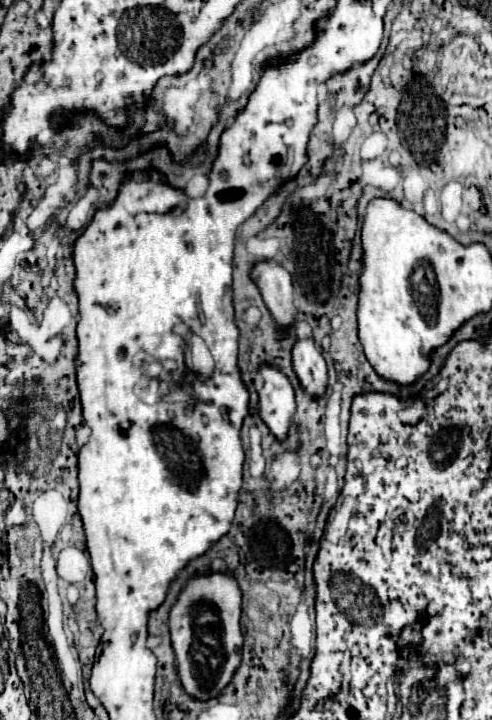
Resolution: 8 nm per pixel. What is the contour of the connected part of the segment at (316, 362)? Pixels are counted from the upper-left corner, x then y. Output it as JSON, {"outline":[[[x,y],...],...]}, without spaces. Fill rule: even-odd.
{"outline":[[[313,337],[297,339],[293,347],[293,369],[311,395],[323,395],[327,387],[327,365]]]}

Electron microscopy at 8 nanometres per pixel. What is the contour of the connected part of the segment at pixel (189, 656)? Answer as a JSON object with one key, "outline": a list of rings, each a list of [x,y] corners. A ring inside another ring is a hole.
{"outline":[[[209,571],[187,579],[169,613],[171,641],[185,691],[201,701],[217,697],[241,663],[243,635],[239,627],[242,593],[229,571]]]}

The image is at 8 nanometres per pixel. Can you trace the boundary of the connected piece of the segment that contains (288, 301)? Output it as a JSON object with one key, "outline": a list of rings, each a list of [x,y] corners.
{"outline":[[[259,261],[251,279],[259,287],[263,301],[271,315],[275,317],[279,327],[287,327],[295,323],[295,305],[293,305],[293,283],[289,271],[275,261]]]}

